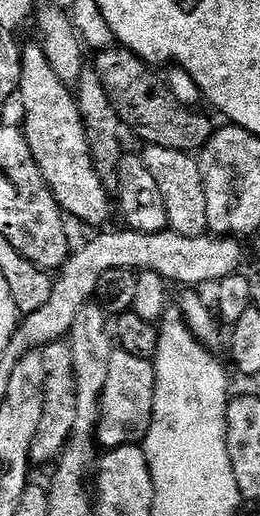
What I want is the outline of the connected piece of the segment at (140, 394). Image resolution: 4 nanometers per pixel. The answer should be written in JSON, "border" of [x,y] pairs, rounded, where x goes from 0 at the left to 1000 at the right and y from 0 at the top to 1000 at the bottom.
{"border":[[[485,684],[462,694],[465,705],[446,711],[435,723],[427,738],[412,742],[412,754],[404,758],[404,769],[388,779],[388,808],[373,818],[373,857],[396,862],[396,868],[412,872],[446,872],[458,864],[515,864],[523,860],[546,859],[550,851],[565,847],[573,829],[581,828],[581,808],[596,804],[596,703],[577,692],[538,690],[519,684]]]}

